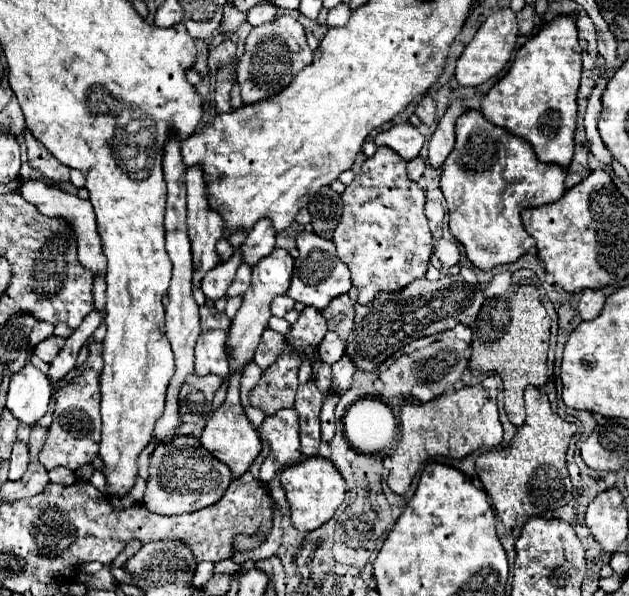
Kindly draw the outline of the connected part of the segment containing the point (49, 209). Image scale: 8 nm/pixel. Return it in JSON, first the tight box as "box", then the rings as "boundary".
{"box":[18,177,106,275],"boundary":[[[18,177],[20,185],[18,185],[18,191],[20,195],[34,203],[34,207],[38,207],[38,211],[46,217],[60,217],[64,221],[70,223],[74,235],[76,235],[76,243],[78,243],[78,261],[84,269],[90,269],[92,275],[106,275],[106,257],[102,253],[102,245],[98,241],[98,231],[96,231],[96,221],[94,221],[94,209],[90,209],[90,203],[84,201],[84,199],[78,199],[76,195],[70,195],[70,193],[64,193],[62,189],[58,187],[50,187],[46,185],[44,181],[40,179],[22,179]]]}

